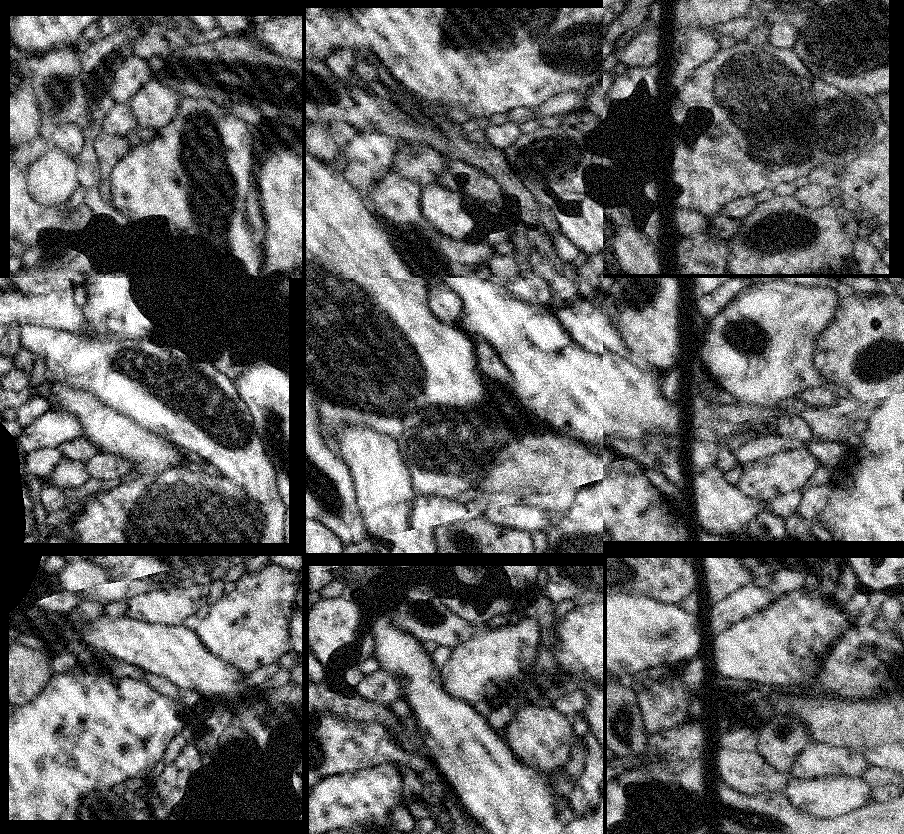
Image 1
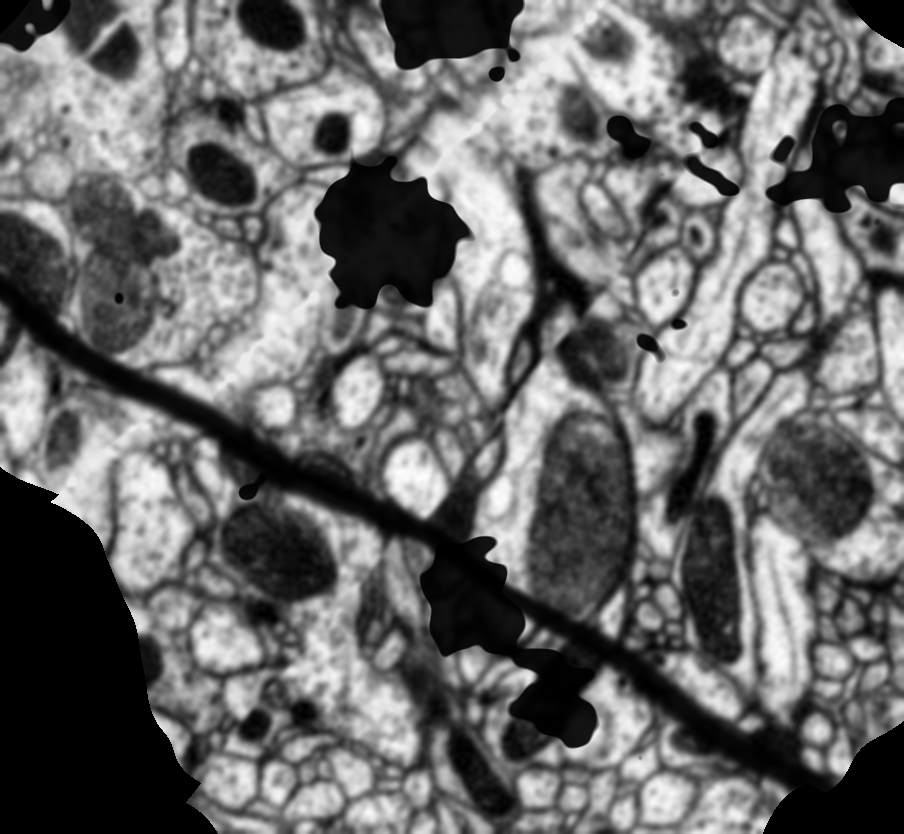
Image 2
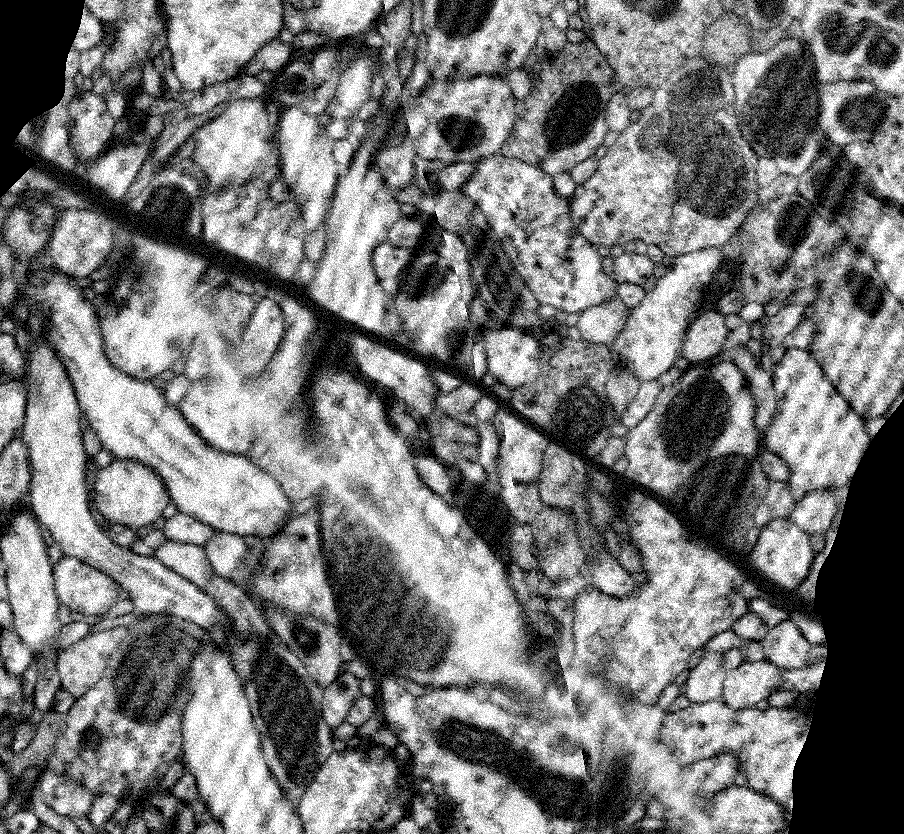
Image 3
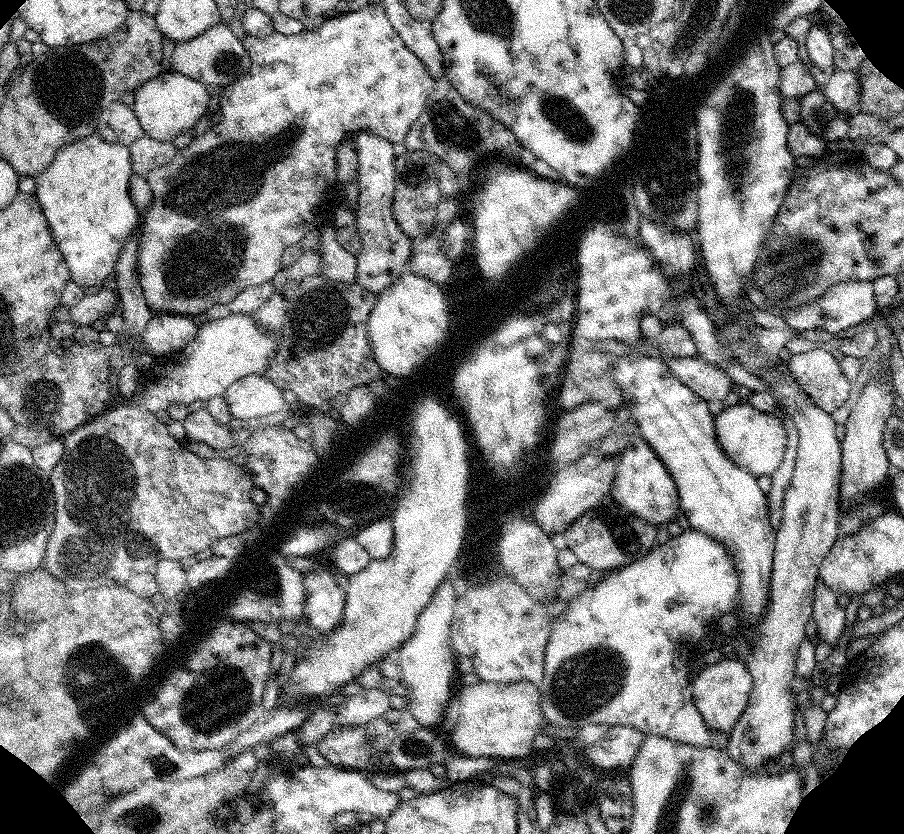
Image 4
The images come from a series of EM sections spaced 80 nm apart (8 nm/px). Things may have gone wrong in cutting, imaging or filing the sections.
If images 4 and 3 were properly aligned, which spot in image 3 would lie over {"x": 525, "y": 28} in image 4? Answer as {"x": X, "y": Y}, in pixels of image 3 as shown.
{"x": 534, "y": 807}

